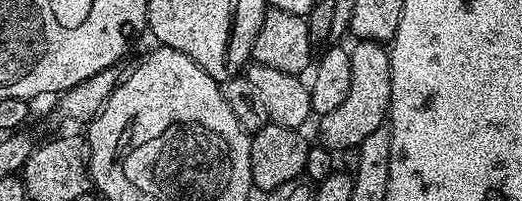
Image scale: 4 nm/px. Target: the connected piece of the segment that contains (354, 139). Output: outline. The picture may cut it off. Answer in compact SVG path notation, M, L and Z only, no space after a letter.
M357 40L354 45L348 49L351 62L351 90L338 109L331 110L317 120L317 132L321 135L320 143L334 154L340 154L344 148L360 149L363 138L367 138L371 130L386 123L391 102L389 48L375 40Z

